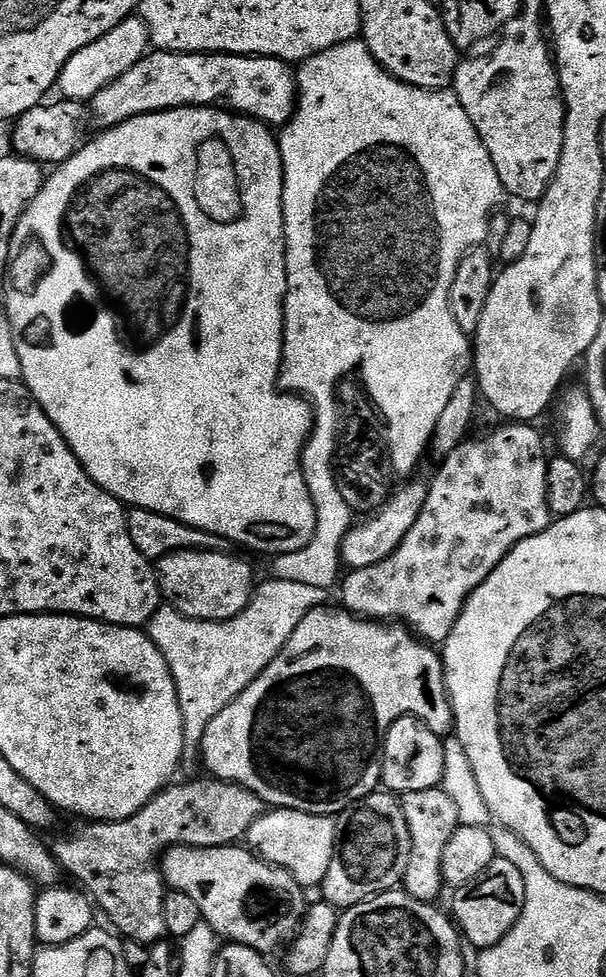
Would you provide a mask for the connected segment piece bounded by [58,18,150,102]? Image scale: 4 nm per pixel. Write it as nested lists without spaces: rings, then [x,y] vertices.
[[[129,18],[114,26],[114,30],[107,32],[101,40],[95,40],[90,46],[78,50],[66,62],[66,66],[60,72],[58,92],[63,99],[91,101],[98,90],[110,86],[110,82],[117,80],[126,70],[130,70],[149,51],[150,41],[148,27],[139,18]]]

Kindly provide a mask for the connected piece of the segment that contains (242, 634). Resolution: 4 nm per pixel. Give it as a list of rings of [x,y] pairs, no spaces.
[[[268,578],[265,584],[257,583],[252,593],[252,600],[234,618],[229,620],[191,620],[183,616],[177,608],[161,606],[146,625],[149,638],[158,646],[162,658],[166,658],[166,666],[170,666],[170,674],[174,678],[174,686],[178,690],[178,706],[182,710],[182,730],[184,731],[184,753],[180,759],[179,771],[185,772],[185,777],[192,778],[201,771],[202,757],[200,747],[202,738],[206,734],[206,726],[222,714],[278,658],[282,646],[294,634],[298,622],[306,618],[315,608],[325,607],[329,603],[329,589],[318,586],[301,586],[298,582],[282,582],[275,578]]]

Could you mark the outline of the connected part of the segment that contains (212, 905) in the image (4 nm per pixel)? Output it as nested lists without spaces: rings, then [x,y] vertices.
[[[247,847],[171,848],[163,855],[162,871],[165,885],[171,891],[190,894],[190,898],[194,898],[194,903],[198,906],[201,921],[209,924],[217,937],[225,941],[250,946],[256,952],[271,954],[279,948],[287,949],[295,941],[300,925],[304,923],[305,889],[301,888],[300,883],[285,868],[266,863],[259,856],[252,855]]]

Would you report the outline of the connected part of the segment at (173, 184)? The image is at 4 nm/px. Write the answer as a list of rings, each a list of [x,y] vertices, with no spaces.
[[[215,106],[206,108],[167,108],[164,112],[151,112],[145,116],[135,116],[113,128],[104,128],[101,136],[85,143],[66,163],[59,165],[56,172],[45,179],[40,193],[28,204],[22,218],[16,223],[16,229],[10,242],[8,255],[8,278],[3,285],[4,304],[8,307],[6,319],[14,334],[14,346],[18,346],[18,358],[22,362],[22,380],[28,385],[32,397],[42,406],[42,410],[54,422],[54,426],[68,443],[68,448],[80,460],[81,466],[87,470],[88,476],[98,486],[105,488],[111,496],[115,496],[121,504],[133,508],[154,510],[158,514],[166,514],[191,528],[209,532],[225,542],[233,540],[244,548],[253,548],[256,552],[269,552],[275,558],[282,554],[290,554],[294,550],[302,550],[314,538],[316,529],[316,511],[310,498],[310,490],[304,477],[304,448],[308,437],[312,434],[314,413],[307,400],[295,395],[285,394],[278,387],[280,379],[280,363],[284,357],[284,296],[288,293],[288,275],[286,274],[286,238],[284,237],[284,167],[280,157],[280,145],[277,137],[272,136],[273,129],[269,125],[250,116],[241,116],[234,112]]]

